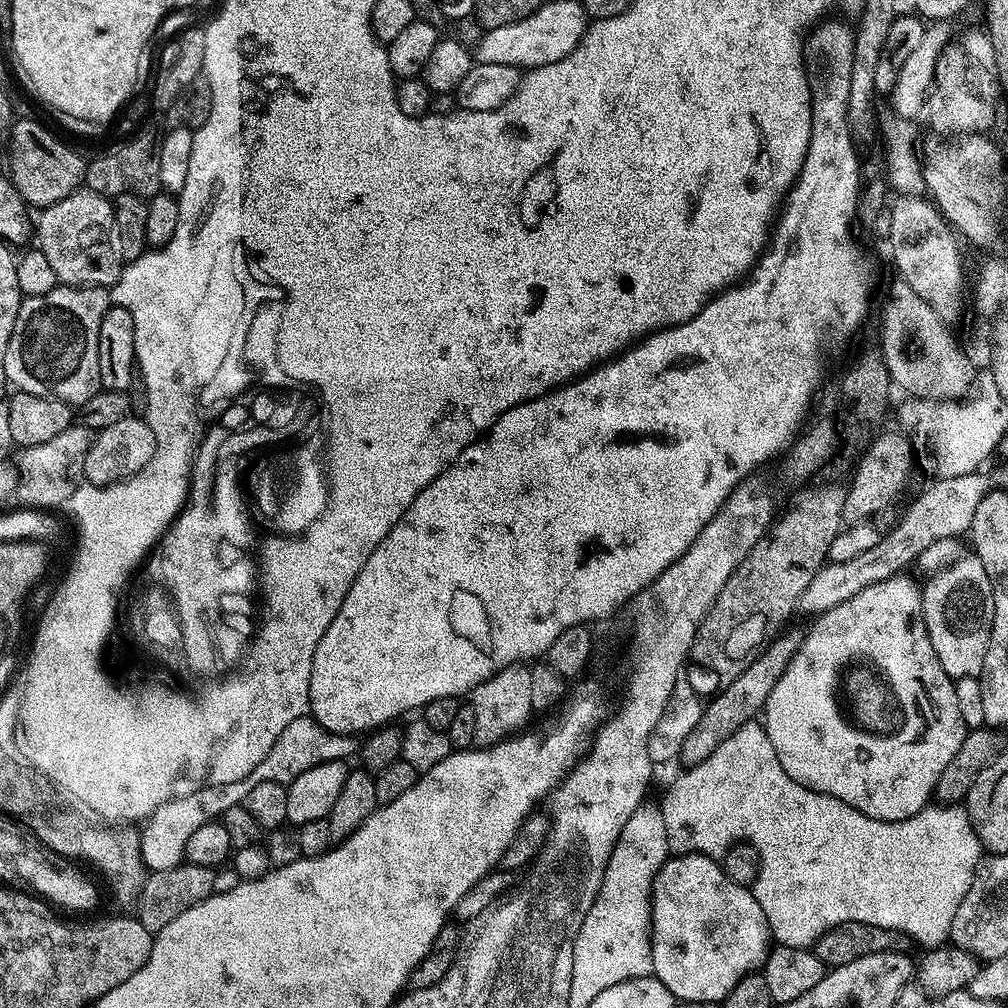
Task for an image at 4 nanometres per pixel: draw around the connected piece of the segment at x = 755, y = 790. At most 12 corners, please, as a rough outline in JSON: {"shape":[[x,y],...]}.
{"shape":[[763,723],[662,805],[673,853],[760,855],[777,945],[951,937],[967,807],[875,820],[790,778]]}

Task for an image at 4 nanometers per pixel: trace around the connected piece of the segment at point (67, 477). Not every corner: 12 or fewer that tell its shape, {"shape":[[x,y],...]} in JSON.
{"shape":[[73,422],[14,461],[15,503],[67,505],[93,433]]}

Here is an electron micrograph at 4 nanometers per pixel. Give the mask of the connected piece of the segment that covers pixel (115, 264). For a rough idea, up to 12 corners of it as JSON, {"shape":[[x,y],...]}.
{"shape":[[81,186],[39,213],[38,250],[69,288],[118,282],[113,201]]}

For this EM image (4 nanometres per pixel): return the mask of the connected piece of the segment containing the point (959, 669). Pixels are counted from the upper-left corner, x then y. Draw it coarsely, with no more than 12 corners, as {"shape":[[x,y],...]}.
{"shape":[[979,556],[923,585],[934,654],[953,681],[979,677],[994,594]]}

